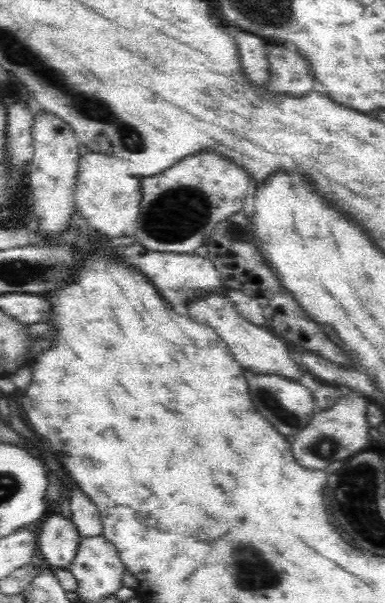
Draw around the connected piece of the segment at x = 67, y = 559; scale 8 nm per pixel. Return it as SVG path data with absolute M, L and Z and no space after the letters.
M49 515L37 531L39 555L52 568L67 569L75 560L82 536L71 518Z

